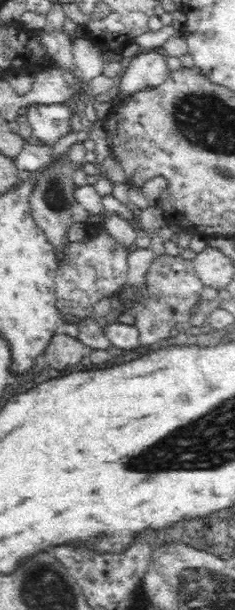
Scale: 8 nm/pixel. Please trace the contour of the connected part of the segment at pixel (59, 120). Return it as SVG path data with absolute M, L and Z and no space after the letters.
M64 103L29 105L25 114L36 142L55 143L72 132L71 111Z

